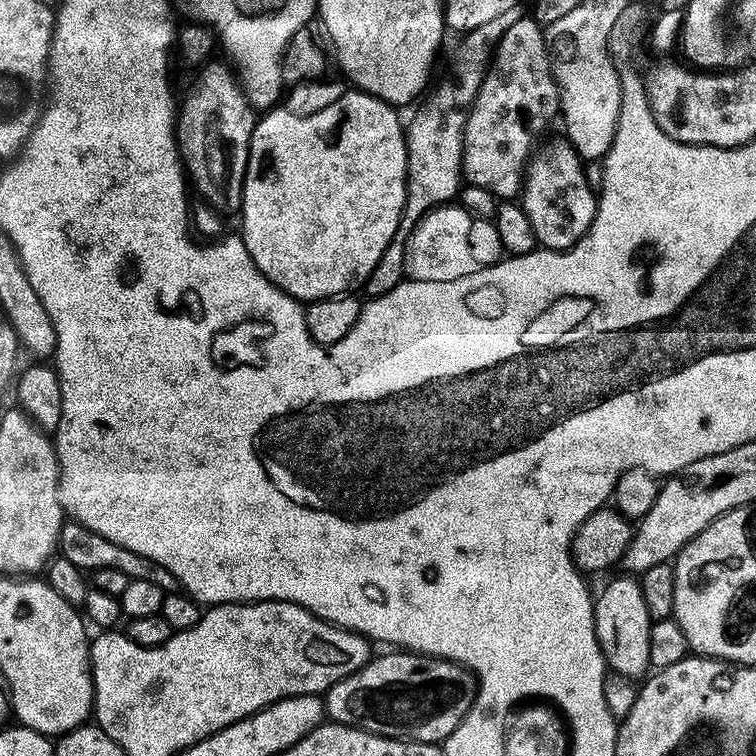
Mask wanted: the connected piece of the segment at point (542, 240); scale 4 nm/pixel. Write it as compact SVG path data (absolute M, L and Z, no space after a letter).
M568 142L552 144L544 150L542 148L533 159L524 182L522 207L526 218L530 218L534 226L536 242L541 249L549 252L570 252L574 246L582 242L582 238L586 238L586 234L590 234L598 207L598 192L597 189L592 189L592 184L588 181L588 172L584 167L586 161Z

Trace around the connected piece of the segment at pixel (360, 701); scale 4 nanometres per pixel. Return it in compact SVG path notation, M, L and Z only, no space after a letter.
M392 650L389 653L389 656L377 655L368 661L365 668L336 684L335 723L347 728L361 728L391 740L405 740L407 744L443 745L456 733L458 726L465 720L468 709L473 706L475 697L471 694L476 688L475 677L459 664L449 664L446 660L425 658L403 650Z

